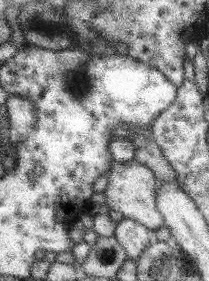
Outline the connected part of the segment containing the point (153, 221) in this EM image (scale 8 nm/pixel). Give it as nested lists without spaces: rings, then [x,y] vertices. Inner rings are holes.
[[[115,161],[112,169],[108,171],[108,187],[105,191],[107,206],[121,212],[125,218],[134,219],[148,227],[151,231],[167,226],[167,218],[159,210],[159,188],[161,181],[156,177],[156,172],[148,165],[136,161],[122,163]]]

